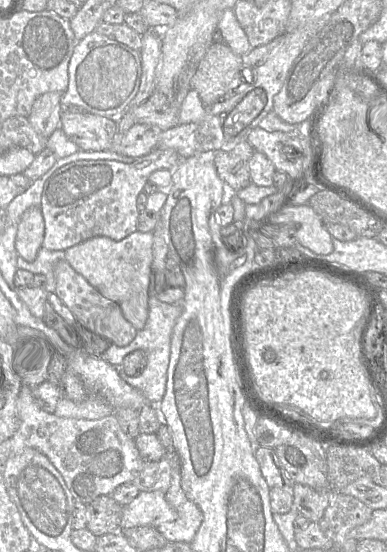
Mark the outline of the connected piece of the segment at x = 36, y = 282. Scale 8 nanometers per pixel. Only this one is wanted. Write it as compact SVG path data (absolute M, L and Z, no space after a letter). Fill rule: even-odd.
M41 248L33 262L27 262L18 255L17 268L34 275L31 287L43 288L47 293L54 293L56 288L54 266L60 260L65 260L64 251Z

